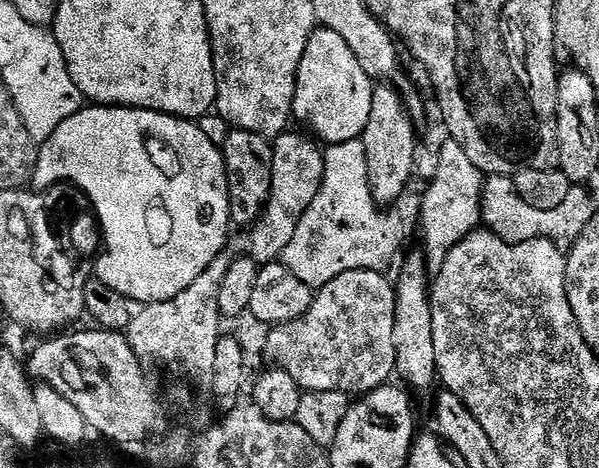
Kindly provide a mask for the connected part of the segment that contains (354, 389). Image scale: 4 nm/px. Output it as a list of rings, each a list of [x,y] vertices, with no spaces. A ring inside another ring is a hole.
[[[352,270],[343,272],[335,280],[331,280],[326,286],[320,287],[316,291],[311,308],[303,316],[299,316],[290,322],[284,322],[282,326],[272,327],[267,333],[265,342],[265,356],[276,366],[276,369],[285,370],[295,379],[302,391],[327,392],[328,390],[338,390],[348,396],[364,396],[371,390],[378,390],[380,386],[386,385],[390,381],[389,377],[394,377],[397,369],[397,353],[395,352],[395,304],[397,303],[397,292],[394,283],[385,279],[386,275],[380,270]]]

